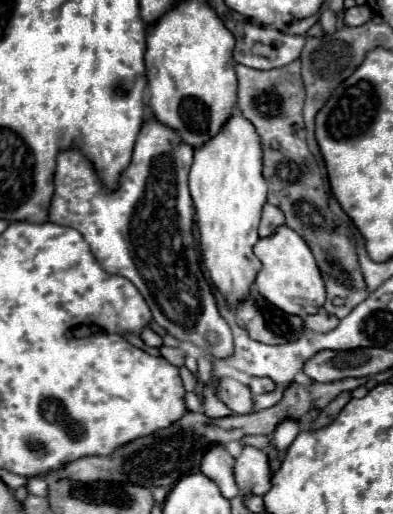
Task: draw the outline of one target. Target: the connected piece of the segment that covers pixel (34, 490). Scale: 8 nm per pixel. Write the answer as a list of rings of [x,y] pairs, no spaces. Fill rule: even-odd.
[[[31,478],[25,486],[27,486],[29,494],[35,494],[35,496],[47,496],[47,480],[45,480],[45,478]]]

